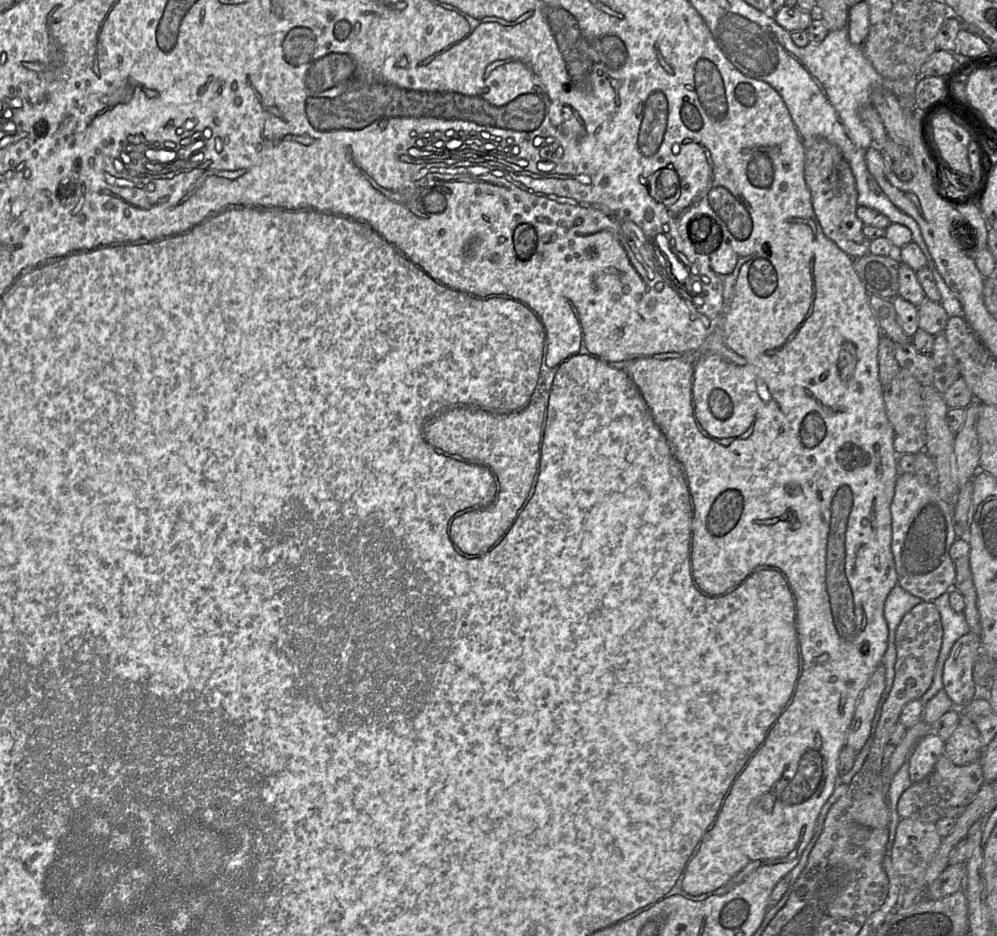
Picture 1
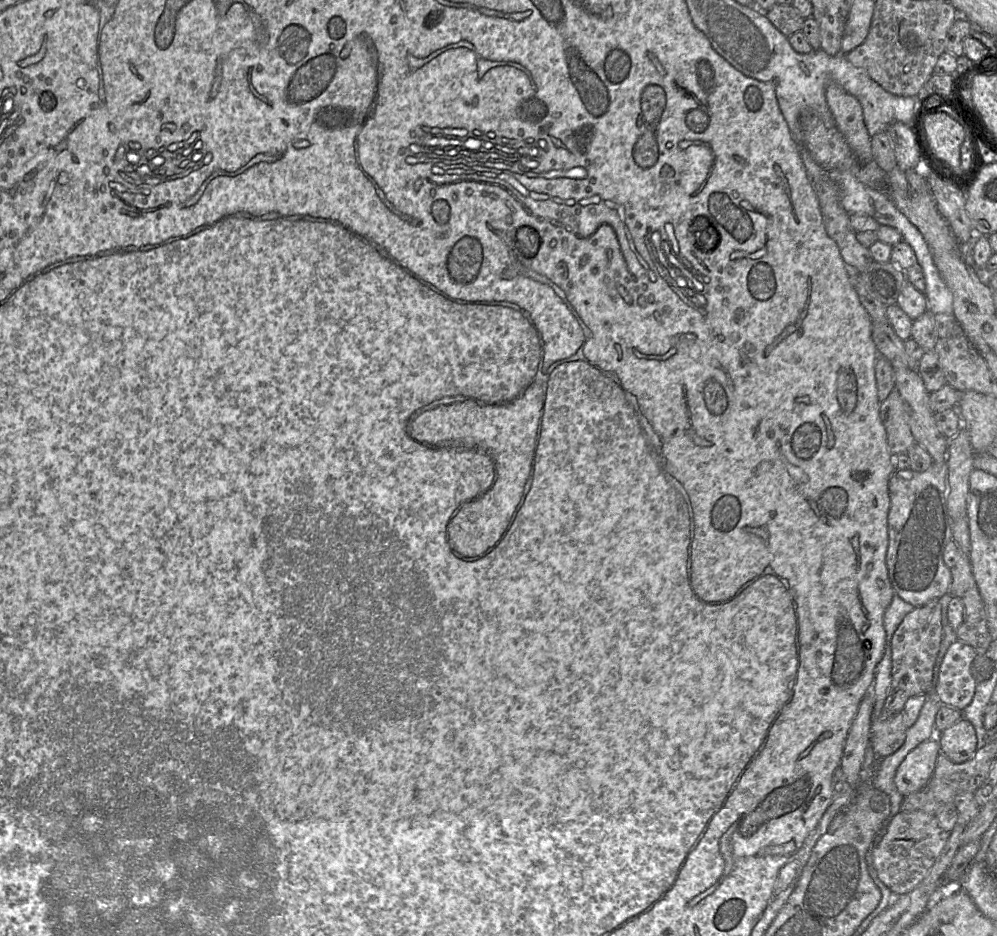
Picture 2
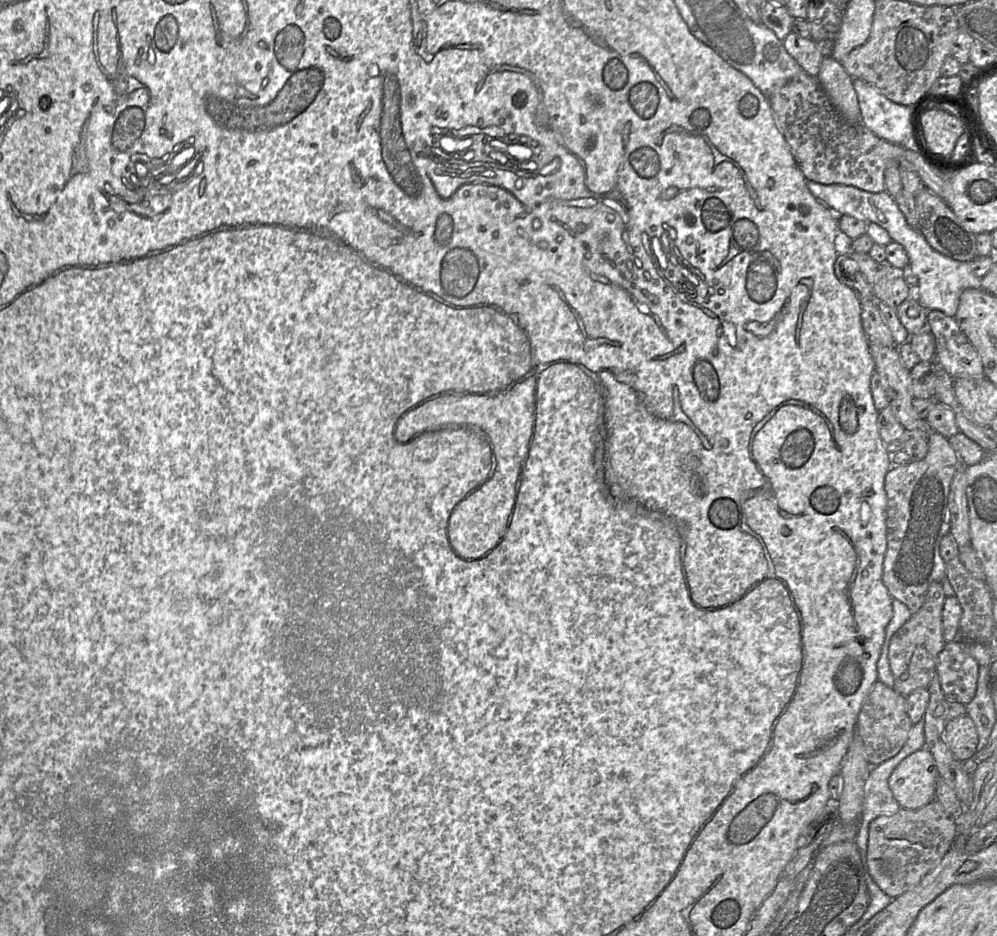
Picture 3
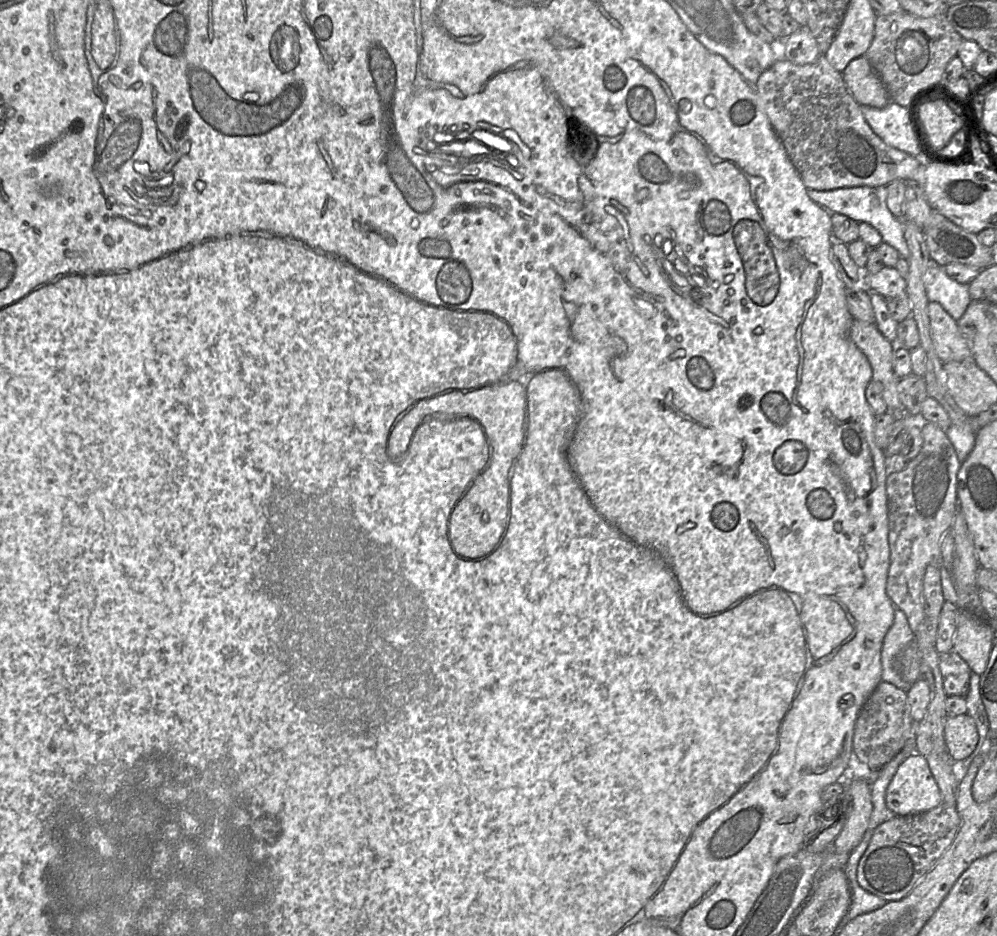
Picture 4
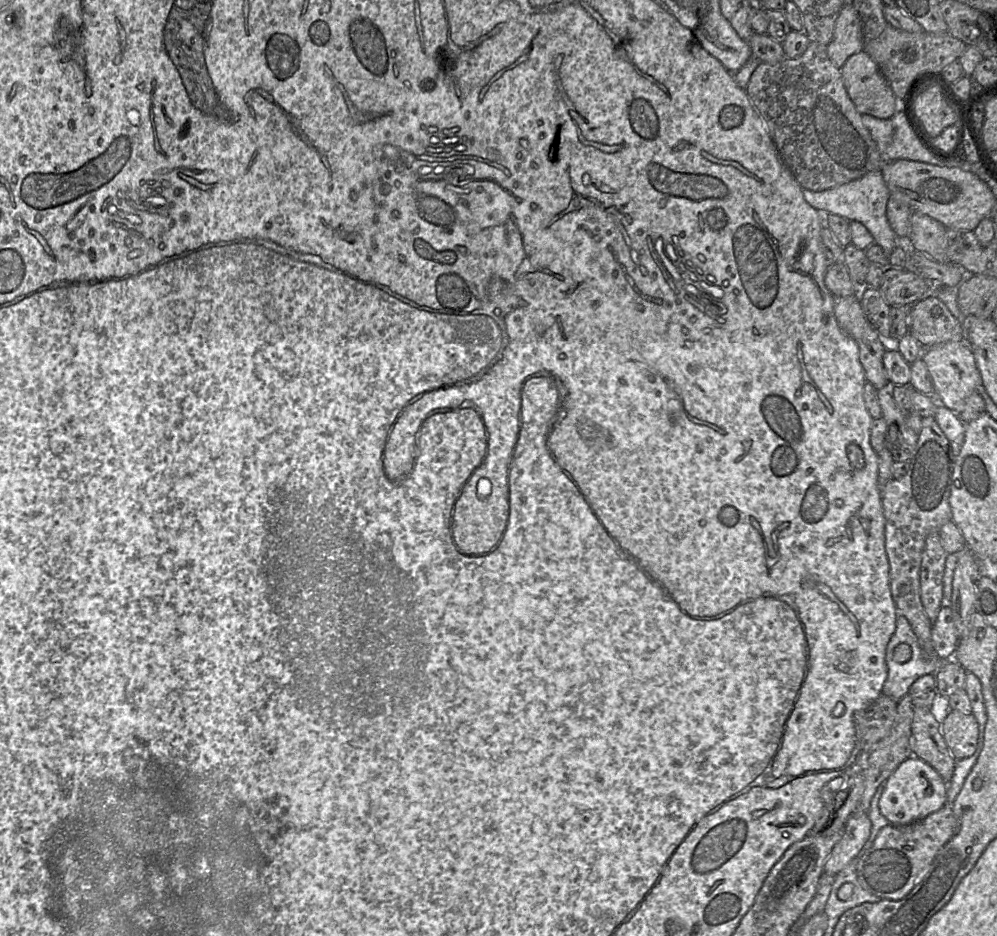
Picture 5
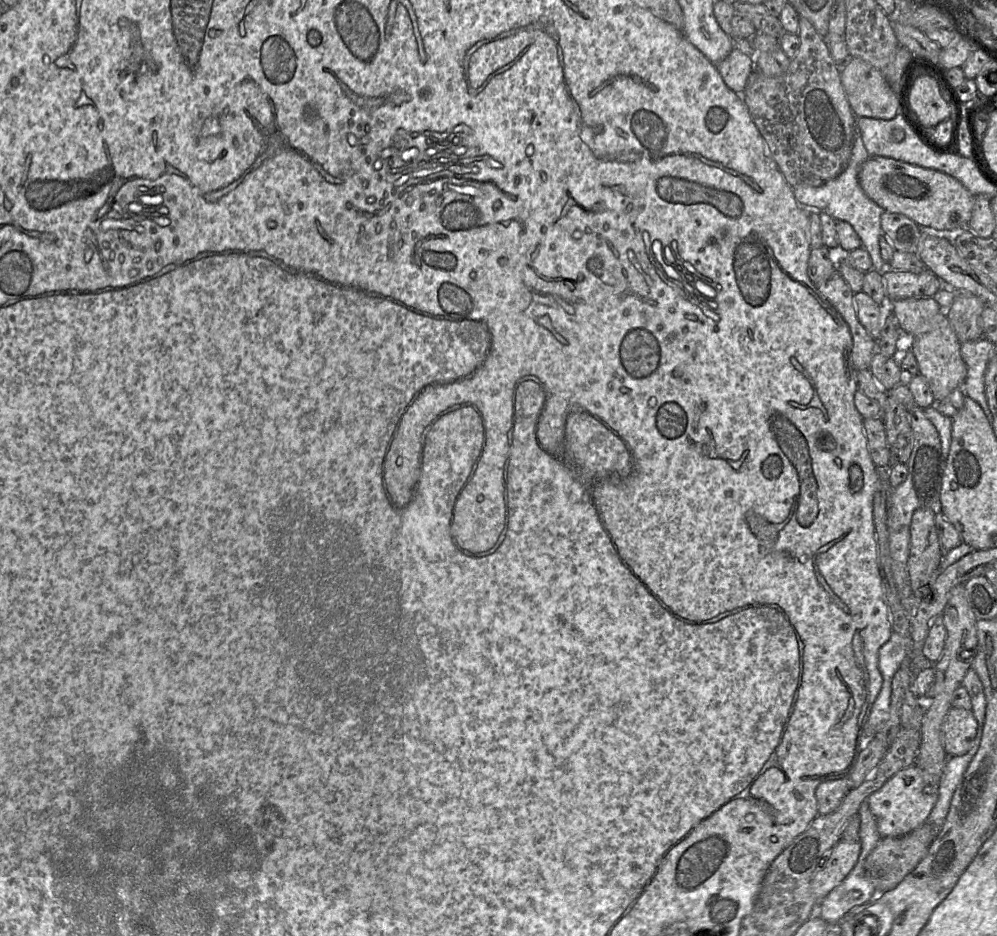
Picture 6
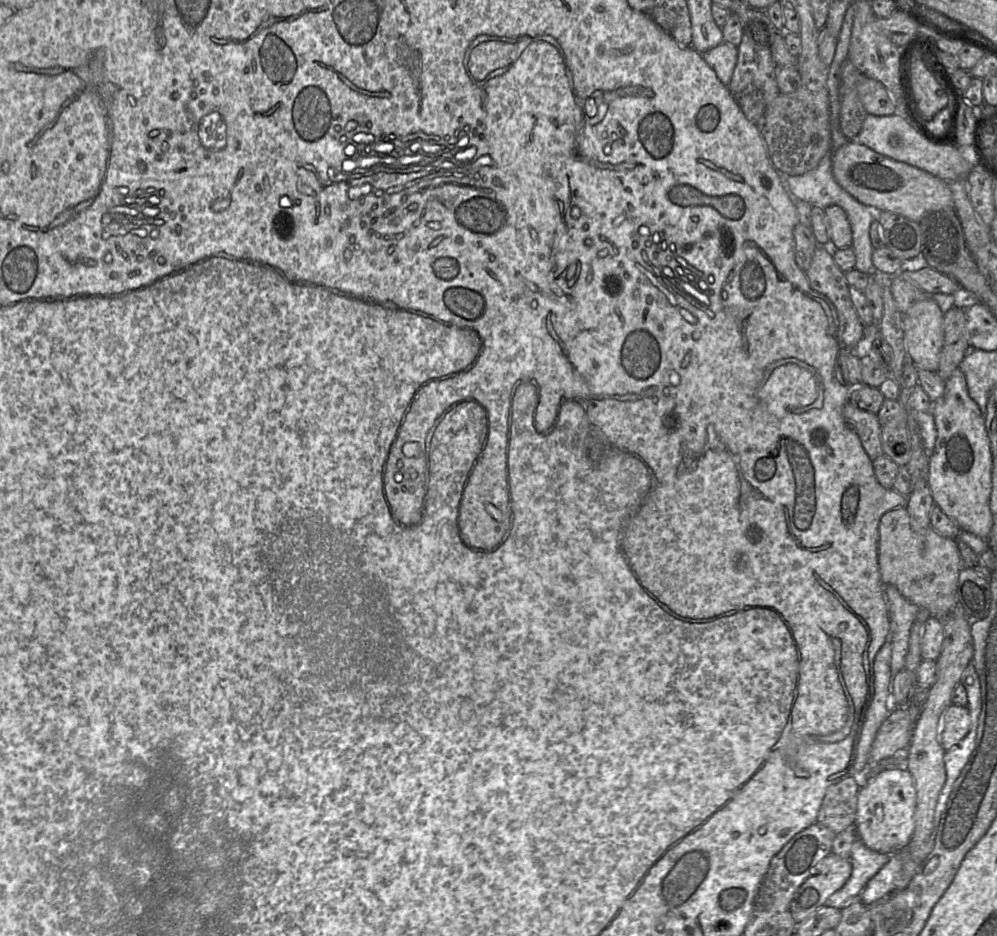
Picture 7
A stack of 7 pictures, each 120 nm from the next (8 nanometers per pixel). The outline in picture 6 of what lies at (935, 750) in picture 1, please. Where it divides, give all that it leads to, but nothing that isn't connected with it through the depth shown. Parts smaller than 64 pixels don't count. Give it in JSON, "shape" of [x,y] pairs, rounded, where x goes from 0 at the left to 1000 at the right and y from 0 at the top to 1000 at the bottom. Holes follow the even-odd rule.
{"shape":[[[916,816],[901,824],[884,842],[871,850],[869,856],[884,895],[909,892],[930,878],[941,855],[941,847],[928,847],[929,840],[931,838],[927,833],[926,824]]]}

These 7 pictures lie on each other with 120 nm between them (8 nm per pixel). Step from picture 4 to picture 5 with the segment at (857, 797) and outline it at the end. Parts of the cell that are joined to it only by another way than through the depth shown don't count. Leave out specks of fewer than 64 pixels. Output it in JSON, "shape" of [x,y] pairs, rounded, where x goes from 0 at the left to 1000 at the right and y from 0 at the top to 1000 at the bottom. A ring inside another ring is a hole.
{"shape":[[[857,868],[849,878],[844,896],[837,903],[826,924],[826,933],[839,936],[862,913],[874,889],[872,871]]]}

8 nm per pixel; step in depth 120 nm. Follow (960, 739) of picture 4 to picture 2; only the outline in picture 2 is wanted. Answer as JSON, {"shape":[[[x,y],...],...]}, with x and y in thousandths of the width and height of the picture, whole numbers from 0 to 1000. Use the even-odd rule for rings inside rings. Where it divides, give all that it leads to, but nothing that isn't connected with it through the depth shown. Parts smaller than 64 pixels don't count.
{"shape":[[[968,767],[939,784],[944,806],[957,815],[973,812],[980,803],[980,786],[976,775]]]}

